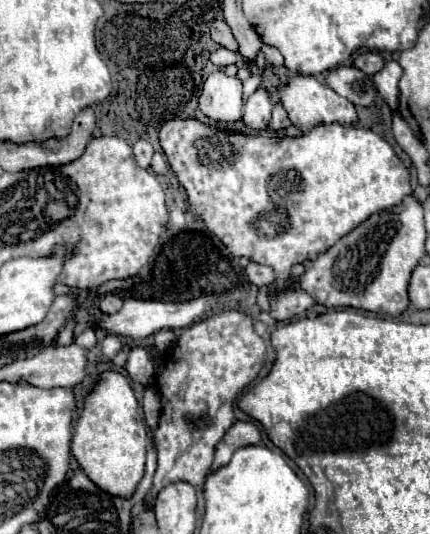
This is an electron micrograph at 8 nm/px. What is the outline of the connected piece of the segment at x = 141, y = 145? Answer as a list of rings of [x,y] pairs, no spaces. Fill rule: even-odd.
[[[140,139],[140,141],[136,141],[136,143],[132,145],[132,149],[134,149],[134,157],[136,157],[138,165],[140,165],[142,169],[148,169],[148,167],[150,167],[150,161],[152,161],[152,153],[154,153],[152,145],[150,145],[146,139]]]

